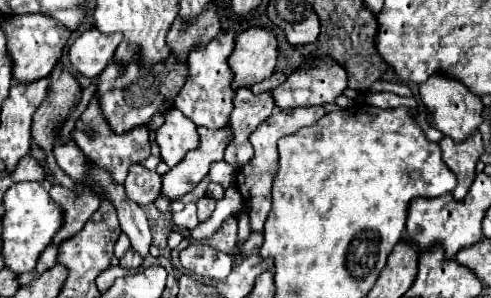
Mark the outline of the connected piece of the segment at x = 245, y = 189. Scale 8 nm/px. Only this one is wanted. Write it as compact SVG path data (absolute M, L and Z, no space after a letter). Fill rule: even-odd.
M323 106L296 107L294 109L276 109L272 117L268 117L252 135L250 143L254 147L254 159L244 165L238 175L236 175L236 189L242 193L244 199L244 211L250 215L250 225L252 231L262 231L262 225L266 223L266 217L270 213L270 193L272 193L272 183L274 183L274 173L278 171L278 139L296 133L302 127L314 125L318 119L326 115L326 109Z

